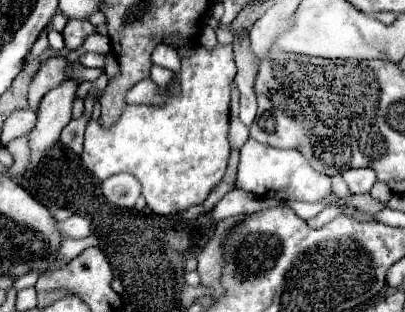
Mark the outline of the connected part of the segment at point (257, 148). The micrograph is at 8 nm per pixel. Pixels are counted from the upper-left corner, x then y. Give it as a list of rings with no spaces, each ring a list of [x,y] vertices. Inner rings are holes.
[[[250,138],[240,150],[236,188],[252,192],[260,198],[262,196],[270,198],[272,194],[284,200],[320,202],[330,194],[330,178],[324,174],[318,174],[298,150],[278,150]]]

